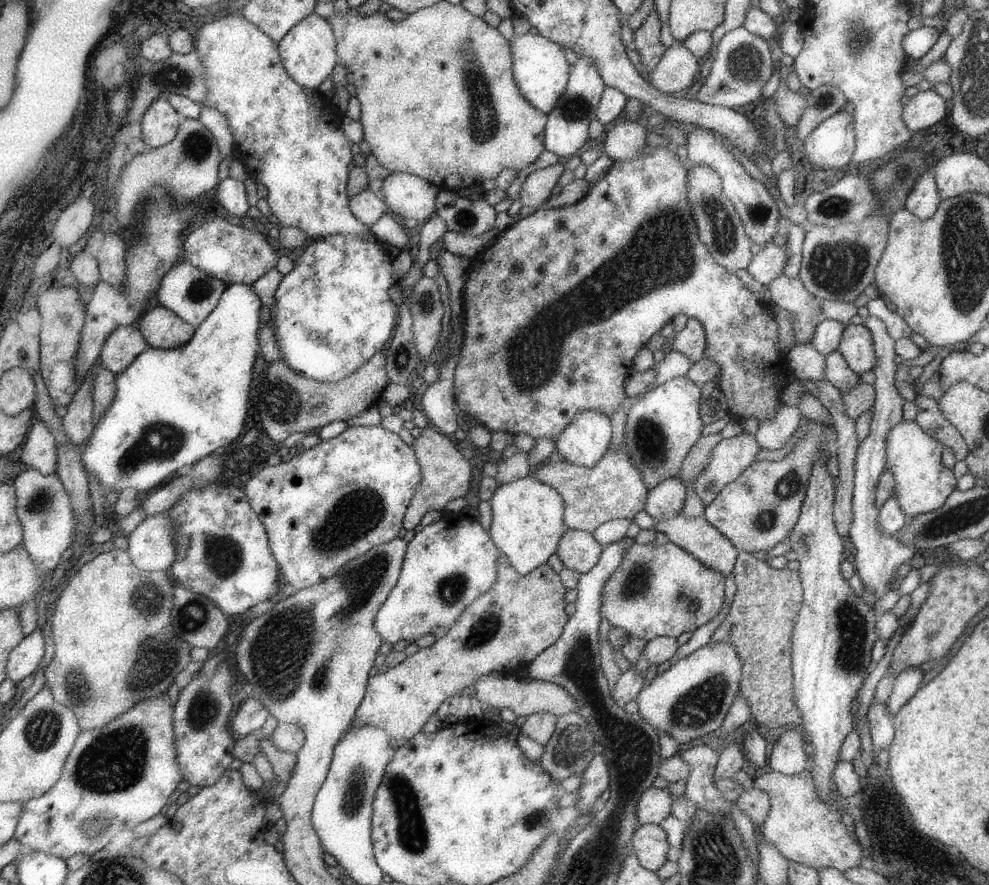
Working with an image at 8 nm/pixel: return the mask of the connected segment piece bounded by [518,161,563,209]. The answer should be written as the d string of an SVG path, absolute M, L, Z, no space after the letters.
M563 161L543 169L537 169L531 172L525 178L522 184L518 199L523 206L539 208L547 199L553 195L552 188L557 184L561 172L563 172Z

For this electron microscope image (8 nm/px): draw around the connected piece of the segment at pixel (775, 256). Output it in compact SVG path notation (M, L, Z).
M769 243L761 247L757 254L750 260L745 270L759 284L766 286L775 277L781 275L781 269L787 260L787 247L785 243Z

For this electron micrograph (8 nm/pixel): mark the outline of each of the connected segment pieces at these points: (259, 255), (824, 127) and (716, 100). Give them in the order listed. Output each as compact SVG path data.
M214 215L195 223L185 238L186 258L197 268L221 279L227 286L235 283L255 284L261 276L278 265L278 245L256 228L236 226Z
M838 110L809 131L803 146L815 168L841 168L850 163L855 146L853 123L851 115Z
M742 26L726 32L716 44L711 70L696 94L697 102L730 109L737 106L752 107L761 97L761 87L774 72L769 52L765 39Z

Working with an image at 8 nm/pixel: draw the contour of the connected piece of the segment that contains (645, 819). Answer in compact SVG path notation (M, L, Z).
M649 787L645 789L636 804L636 821L639 825L659 824L667 814L671 806L672 796L666 789Z

